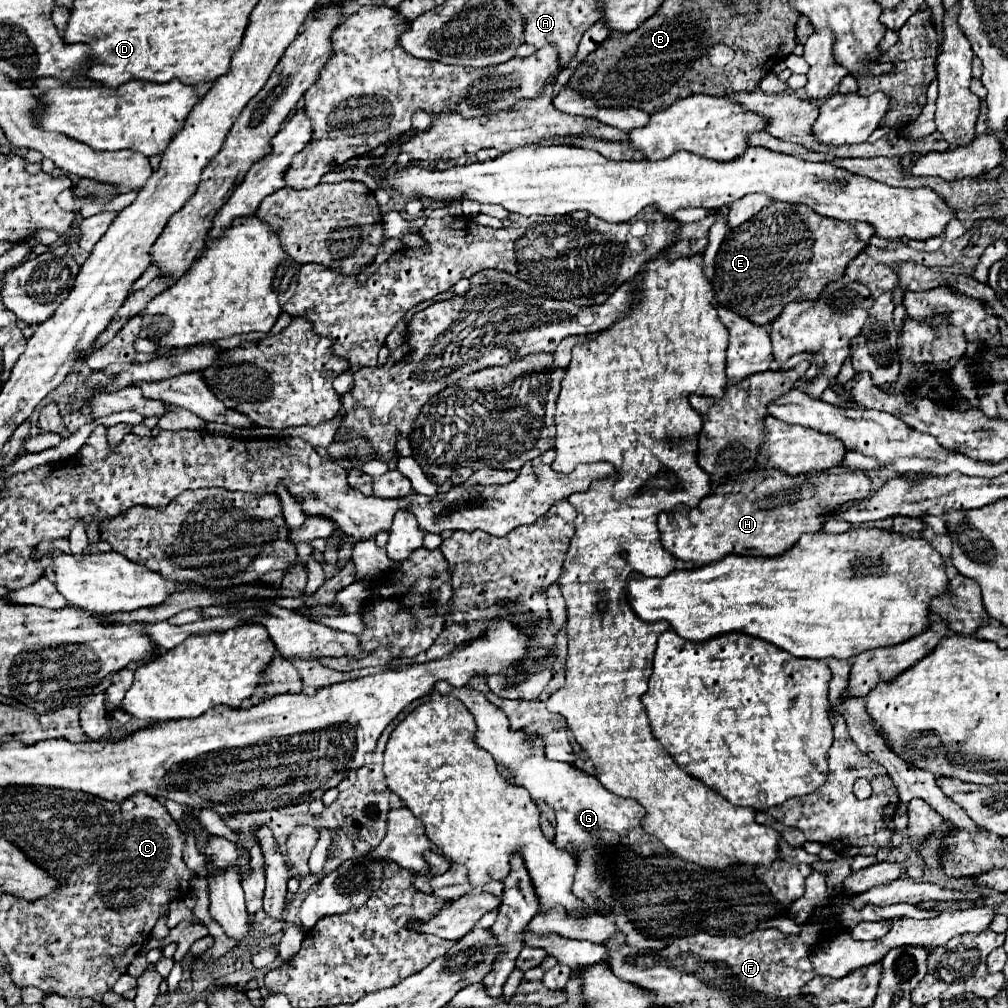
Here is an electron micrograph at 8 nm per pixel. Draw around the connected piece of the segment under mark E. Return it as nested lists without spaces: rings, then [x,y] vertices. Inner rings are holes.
[[[771,203],[743,225],[727,231],[715,257],[715,299],[757,325],[769,325],[789,301],[817,299],[819,291],[839,279],[857,253],[867,247],[873,233],[867,223],[839,223],[815,215],[811,207]]]

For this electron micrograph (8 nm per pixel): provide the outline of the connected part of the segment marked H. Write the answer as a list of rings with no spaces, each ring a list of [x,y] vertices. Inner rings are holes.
[[[831,467],[827,471],[811,471],[795,477],[779,471],[761,471],[745,477],[745,485],[735,485],[739,483],[731,483],[729,491],[717,489],[717,493],[703,497],[697,507],[681,507],[659,515],[661,543],[675,559],[701,567],[729,553],[753,557],[781,555],[803,533],[821,531],[825,523],[823,513],[827,509],[837,509],[847,501],[865,499],[871,481],[863,471]]]

